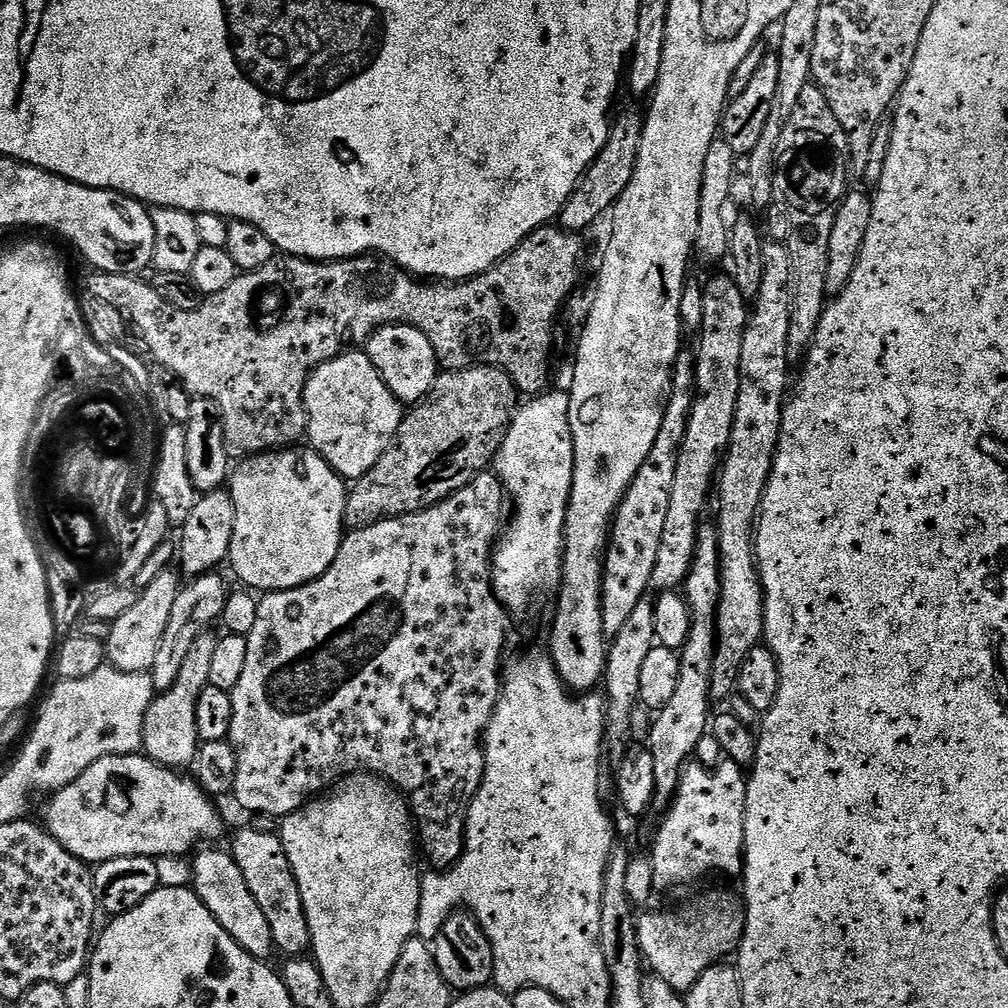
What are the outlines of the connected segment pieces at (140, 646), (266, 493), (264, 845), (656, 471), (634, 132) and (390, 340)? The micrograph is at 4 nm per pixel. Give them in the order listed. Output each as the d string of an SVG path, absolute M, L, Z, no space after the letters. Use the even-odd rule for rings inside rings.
M167 570L158 574L154 582L139 589L134 606L113 622L110 638L106 642L106 660L111 667L126 674L139 672L151 673L158 650L162 647L162 637L166 634L166 625L170 623L170 613L174 611L174 602L182 587L182 576L179 571Z
M289 446L283 450L273 450L261 452L258 456L250 456L247 460L239 461L235 465L234 471L230 476L230 491L234 502L234 538L230 542L227 563L232 564L232 572L241 580L243 587L248 590L255 590L257 593L284 592L288 588L297 588L303 584L309 584L312 580L326 571L334 562L338 554L340 544L346 535L346 525L344 515L346 514L346 502L350 491L349 485L343 476L340 476L333 468L324 461L323 456L318 452L309 450L304 446Z
M244 828L233 838L230 851L242 870L242 878L246 878L246 886L250 886L250 894L258 898L258 906L262 906L262 914L270 922L270 934L274 934L277 949L284 951L283 955L288 958L303 957L311 949L312 935L302 906L302 894L279 835Z
M682 354L676 359L676 371L672 377L672 395L668 398L668 405L662 418L662 430L658 430L658 438L646 458L646 462L638 470L634 482L626 490L622 502L612 518L612 526L608 533L608 547L604 549L604 585L600 591L602 602L604 634L611 638L622 630L626 618L630 618L634 606L645 599L652 583L654 562L658 562L658 546L662 546L662 530L666 526L666 513L670 510L670 490L674 490L674 476L676 456L679 454L680 444L687 432L688 416L691 414L694 399L693 388L694 360L691 355Z
M624 112L617 120L615 117L606 146L602 146L598 158L584 173L580 185L576 187L566 206L562 206L558 217L559 227L567 232L584 234L599 216L607 217L611 213L612 207L616 205L626 186L630 186L630 178L634 178L634 166L638 162L638 150L642 146L643 133L644 116L641 113Z
M409 324L382 326L374 335L368 337L366 351L378 374L382 374L386 386L390 386L394 398L404 406L415 406L422 398L426 398L442 371L436 361L434 346L430 346L430 338L426 338L422 330Z

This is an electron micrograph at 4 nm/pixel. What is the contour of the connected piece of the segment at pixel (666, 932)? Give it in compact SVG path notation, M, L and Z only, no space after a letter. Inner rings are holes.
M712 890L700 897L697 902L686 905L683 909L662 910L637 917L639 946L642 950L647 967L653 975L670 985L674 992L686 994L693 988L694 982L708 968L715 967L728 954L733 955L740 946L745 930L745 910L743 899L736 893L726 890Z

